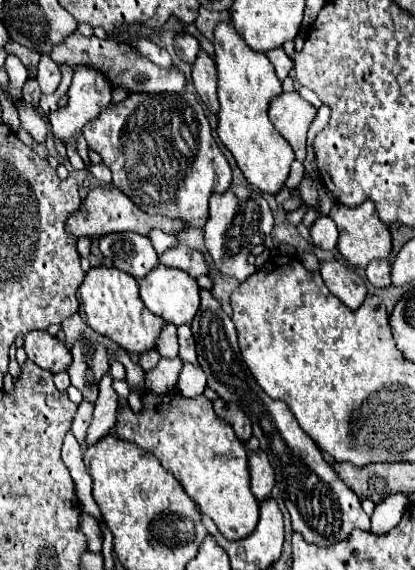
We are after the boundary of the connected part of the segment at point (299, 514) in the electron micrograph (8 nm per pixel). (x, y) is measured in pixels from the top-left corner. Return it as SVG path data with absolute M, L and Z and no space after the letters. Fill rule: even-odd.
M201 290L201 306L191 324L197 360L207 376L207 386L227 402L239 404L253 424L253 434L261 442L261 450L269 456L275 470L277 488L291 514L293 532L299 532L309 544L329 546L347 540L353 530L369 530L371 520L361 508L361 500L353 490L349 490L339 476L335 476L333 466L323 458L315 442L299 428L297 420L289 412L287 404L281 400L271 400L255 382L249 368L241 360L237 346L237 332L231 318L221 310L221 304L211 296L211 292Z

